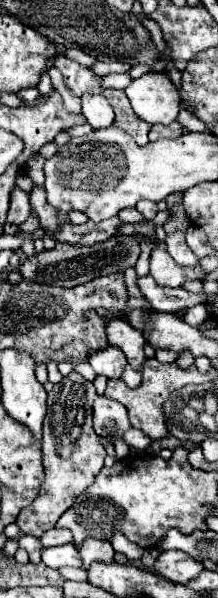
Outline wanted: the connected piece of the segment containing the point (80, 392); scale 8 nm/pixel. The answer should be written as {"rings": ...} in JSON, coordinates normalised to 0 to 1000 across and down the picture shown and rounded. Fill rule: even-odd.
{"rings":[[[326,622],[225,656],[216,696],[197,706],[197,736],[188,736],[206,803],[151,843],[133,843],[78,863],[78,876],[106,893],[188,900],[188,893],[206,893],[225,883],[252,880],[271,863],[335,843],[335,833],[390,823],[399,813],[445,796],[445,789],[472,783],[482,749],[463,746],[417,709],[427,666],[436,666],[436,645],[353,622]]]}

